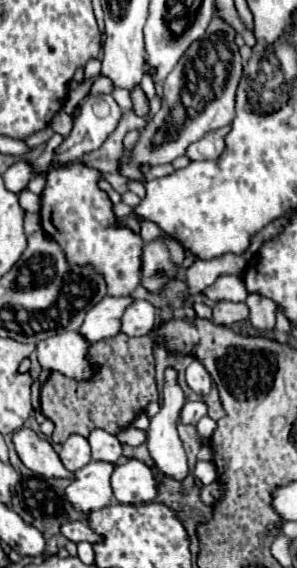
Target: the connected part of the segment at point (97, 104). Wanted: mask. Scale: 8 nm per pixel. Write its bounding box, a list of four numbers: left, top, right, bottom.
[55,94,121,162]

